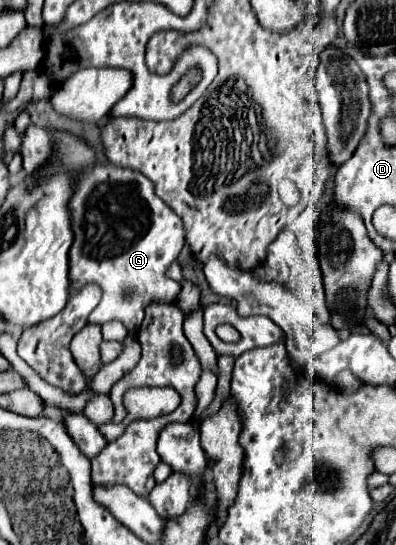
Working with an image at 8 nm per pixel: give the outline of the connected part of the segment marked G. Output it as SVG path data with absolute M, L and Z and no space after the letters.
M91 165L77 173L75 191L67 203L71 213L71 231L73 243L69 249L69 279L73 289L81 289L87 283L101 287L103 297L99 305L91 311L87 323L103 325L107 321L121 321L131 335L139 331L139 325L145 317L145 309L151 303L171 303L175 301L181 285L165 277L167 267L179 257L185 245L185 229L181 217L175 215L169 205L165 205L153 193L153 183L135 169L123 169L117 165Z

